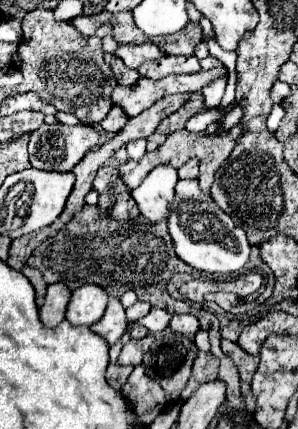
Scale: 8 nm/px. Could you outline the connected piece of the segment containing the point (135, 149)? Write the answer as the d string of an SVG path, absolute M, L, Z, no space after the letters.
M132 140L126 144L126 150L128 150L128 156L134 158L134 160L140 160L144 154L146 154L146 140Z

